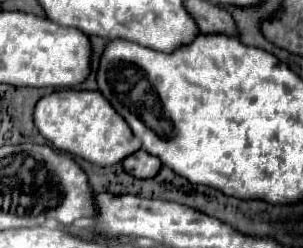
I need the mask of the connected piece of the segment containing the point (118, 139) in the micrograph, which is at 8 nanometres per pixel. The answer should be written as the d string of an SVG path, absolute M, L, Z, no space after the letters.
M59 89L45 95L35 107L35 125L39 133L53 143L59 151L77 155L101 167L121 163L129 153L141 149L141 141L133 135L131 127L113 111L113 105L99 91Z

